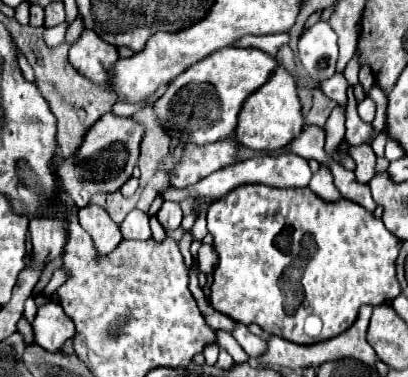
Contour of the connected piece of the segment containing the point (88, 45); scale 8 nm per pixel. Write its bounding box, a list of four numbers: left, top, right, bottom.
[69,29,117,85]

